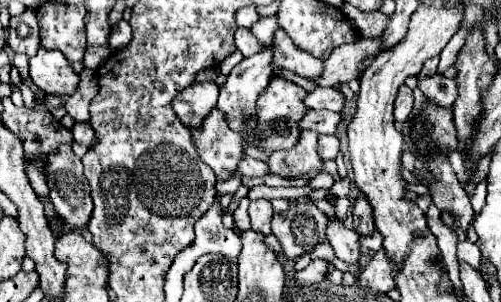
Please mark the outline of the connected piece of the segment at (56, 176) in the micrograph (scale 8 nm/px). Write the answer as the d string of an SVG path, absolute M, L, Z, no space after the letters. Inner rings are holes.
M61 146L61 154L53 154L49 160L47 170L47 184L51 188L51 202L55 210L65 218L67 226L73 230L81 230L89 224L89 218L93 214L93 200L91 200L91 190L89 182L83 176L83 164L81 158L77 158L71 150L71 146Z

